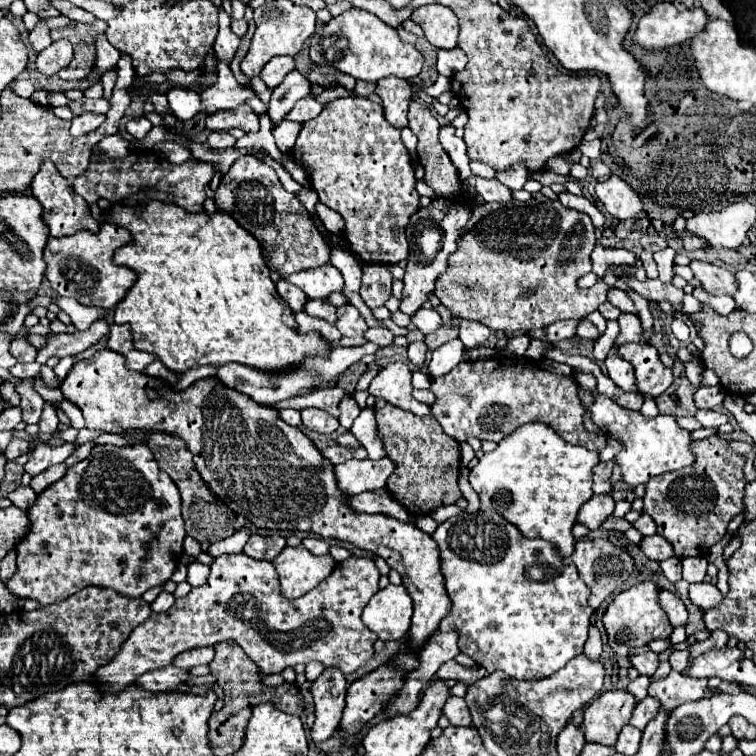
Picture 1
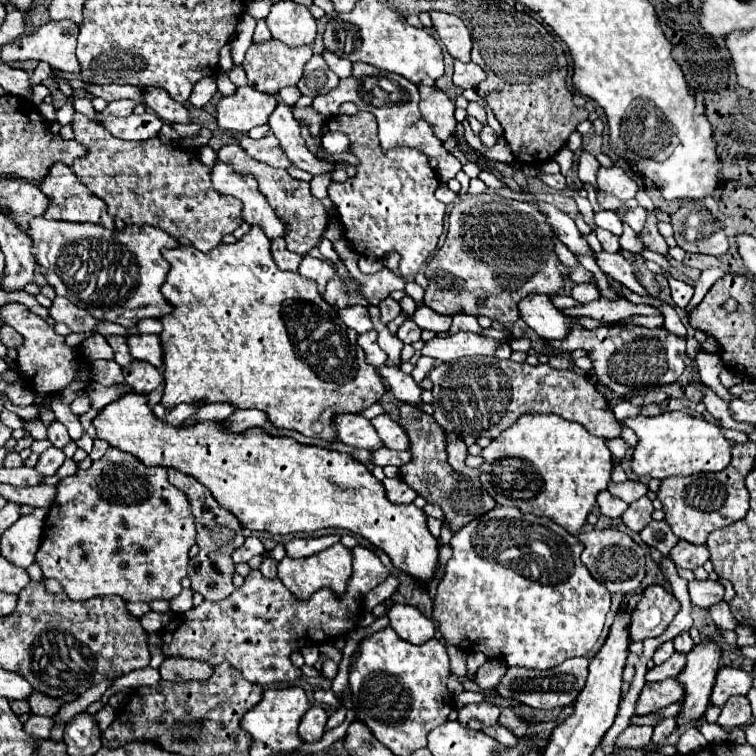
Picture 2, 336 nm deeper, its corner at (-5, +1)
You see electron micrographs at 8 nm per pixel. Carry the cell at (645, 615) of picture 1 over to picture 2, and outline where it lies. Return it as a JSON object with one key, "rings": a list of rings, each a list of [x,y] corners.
{"rings":[[[661,586],[645,588],[635,610],[631,610],[631,642],[661,636],[679,612],[679,600]]]}

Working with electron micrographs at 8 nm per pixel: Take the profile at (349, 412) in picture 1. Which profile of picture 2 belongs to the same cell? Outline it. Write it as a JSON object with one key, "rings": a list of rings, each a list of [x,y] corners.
{"rings":[[[381,414],[377,418],[371,420],[375,430],[379,432],[381,440],[385,442],[387,448],[393,448],[393,450],[409,450],[409,436],[407,432],[397,424],[393,422],[387,414]]]}

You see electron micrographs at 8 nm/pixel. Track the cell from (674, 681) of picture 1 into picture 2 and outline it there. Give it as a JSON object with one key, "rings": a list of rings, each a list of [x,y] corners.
{"rings":[[[721,668],[713,686],[711,704],[723,708],[725,702],[735,694],[747,694],[751,688],[753,676],[739,668]]]}

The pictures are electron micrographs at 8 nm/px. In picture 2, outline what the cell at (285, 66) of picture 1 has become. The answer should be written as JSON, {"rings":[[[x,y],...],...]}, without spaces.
{"rings":[[[271,38],[263,44],[251,44],[251,48],[245,54],[243,60],[243,70],[247,74],[249,86],[259,90],[259,92],[267,92],[267,94],[277,94],[281,88],[285,86],[293,86],[301,80],[303,76],[303,66],[307,64],[307,60],[313,56],[311,46],[297,46],[291,48],[287,44],[281,44],[279,40]]]}

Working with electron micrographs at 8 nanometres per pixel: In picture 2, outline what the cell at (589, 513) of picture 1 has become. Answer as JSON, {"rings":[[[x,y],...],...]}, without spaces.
{"rings":[[[607,490],[597,496],[597,504],[599,504],[599,510],[609,518],[619,518],[627,510],[627,504],[623,500],[617,500],[615,496],[611,496]]]}

